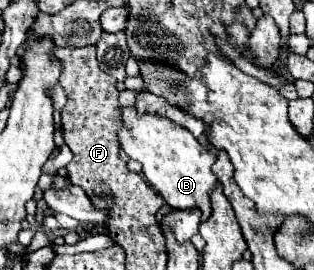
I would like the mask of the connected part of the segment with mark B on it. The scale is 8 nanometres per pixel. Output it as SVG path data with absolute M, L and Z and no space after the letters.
M119 107L123 115L123 129L119 131L121 149L143 165L143 175L149 185L173 209L199 209L201 221L211 215L211 191L217 187L217 177L211 171L215 153L205 149L187 129L171 125L169 119L157 115L139 115L135 107Z

